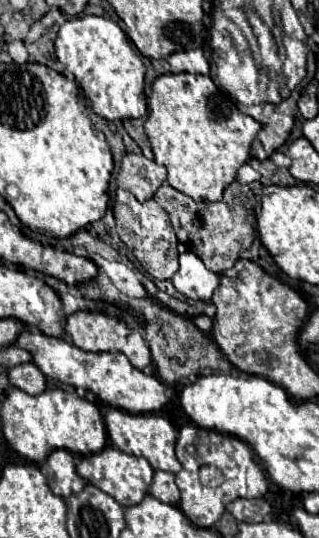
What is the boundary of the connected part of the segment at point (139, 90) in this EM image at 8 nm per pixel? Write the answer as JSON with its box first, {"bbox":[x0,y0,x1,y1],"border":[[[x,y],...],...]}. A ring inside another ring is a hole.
{"bbox":[55,16,147,120],"border":[[[83,16],[67,20],[55,38],[55,54],[69,72],[75,74],[83,94],[91,100],[93,112],[107,118],[107,120],[125,120],[125,118],[141,118],[147,114],[147,98],[145,98],[145,64],[141,62],[139,54],[135,52],[133,44],[121,30],[117,22],[103,16]]]}

